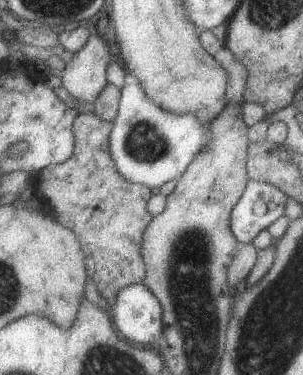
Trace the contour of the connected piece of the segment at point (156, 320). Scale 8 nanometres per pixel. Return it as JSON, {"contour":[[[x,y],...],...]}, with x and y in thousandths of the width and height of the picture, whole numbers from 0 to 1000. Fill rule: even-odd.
{"contour":[[[479,755],[406,771],[366,835],[399,891],[442,915],[485,917],[541,904],[541,824]]]}

